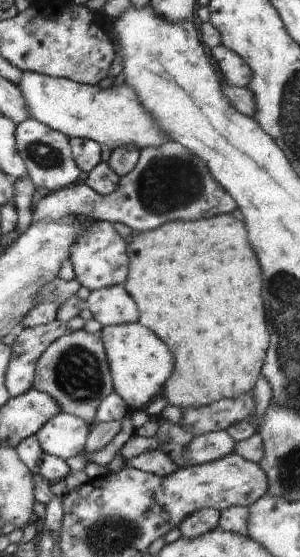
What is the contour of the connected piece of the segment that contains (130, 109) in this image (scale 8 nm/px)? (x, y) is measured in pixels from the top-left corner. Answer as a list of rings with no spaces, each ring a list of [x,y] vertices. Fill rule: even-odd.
[[[26,71],[18,86],[26,99],[29,118],[43,122],[70,138],[74,162],[82,172],[89,173],[101,161],[100,144],[108,146],[111,151],[127,146],[142,150],[172,141],[126,82],[103,89],[98,85],[80,84],[70,79]]]

